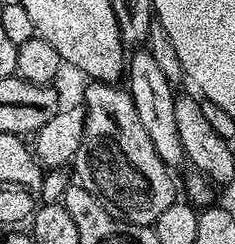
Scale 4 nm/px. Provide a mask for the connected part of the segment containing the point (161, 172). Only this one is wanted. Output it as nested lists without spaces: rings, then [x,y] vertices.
[[[91,82],[86,85],[88,88],[83,92],[82,103],[85,105],[87,122],[85,134],[79,147],[79,152],[73,161],[73,169],[77,175],[78,183],[82,184],[85,190],[89,190],[109,210],[111,216],[118,220],[124,220],[130,224],[154,225],[165,210],[169,210],[171,204],[176,203],[175,184],[171,181],[172,169],[163,161],[154,149],[149,134],[141,124],[137,106],[134,105],[130,91],[118,83],[101,84]]]

